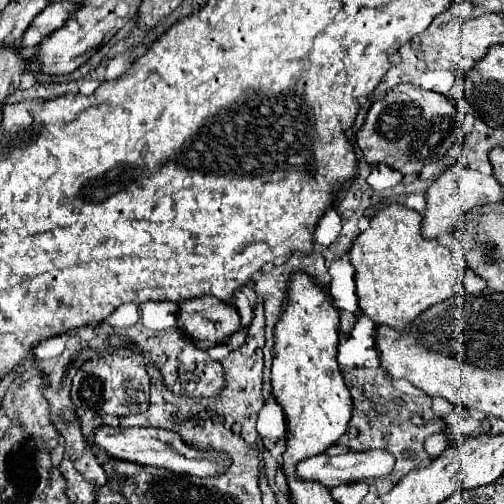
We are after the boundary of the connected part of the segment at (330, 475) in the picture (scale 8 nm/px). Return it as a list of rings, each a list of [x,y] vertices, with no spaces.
[[[387,450],[347,452],[339,456],[309,456],[295,466],[297,478],[319,482],[323,486],[339,486],[363,478],[383,478],[393,470],[395,458]]]

